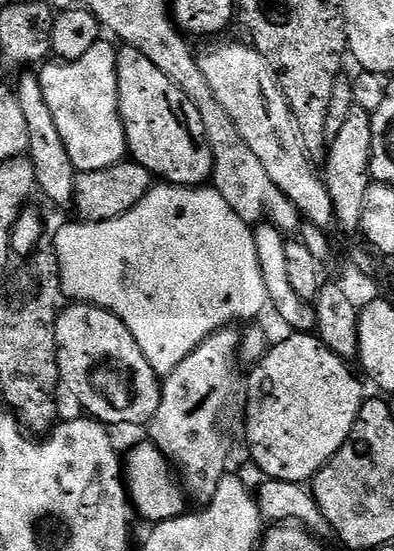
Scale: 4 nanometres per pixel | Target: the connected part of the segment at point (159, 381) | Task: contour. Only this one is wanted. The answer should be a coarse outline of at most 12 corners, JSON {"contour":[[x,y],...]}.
{"contour":[[79,301],[56,324],[61,381],[107,427],[149,424],[163,379],[132,332]]}

